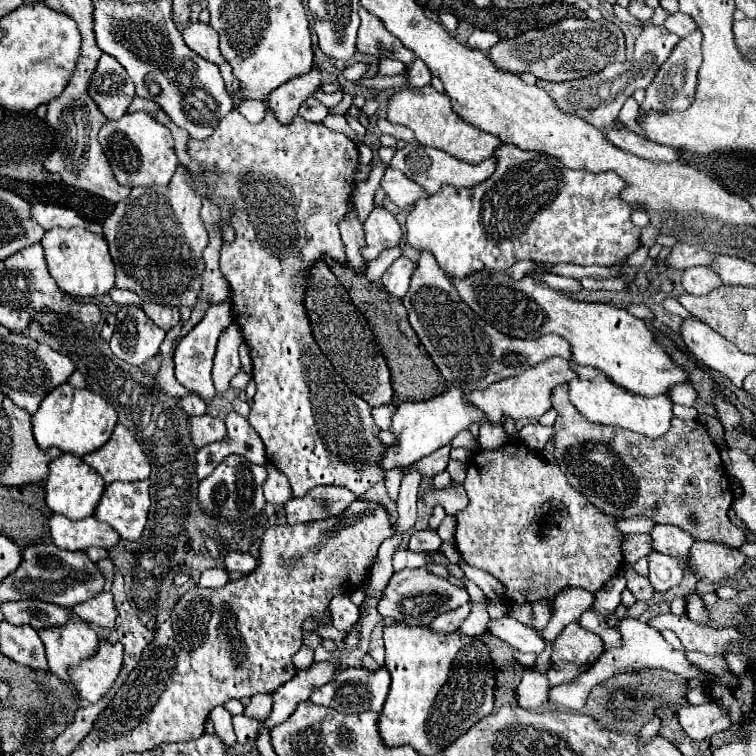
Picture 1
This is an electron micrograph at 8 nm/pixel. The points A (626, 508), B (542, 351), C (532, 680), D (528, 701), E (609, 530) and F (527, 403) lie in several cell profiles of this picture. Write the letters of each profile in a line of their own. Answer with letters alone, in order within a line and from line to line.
A
B
C D
E
F

